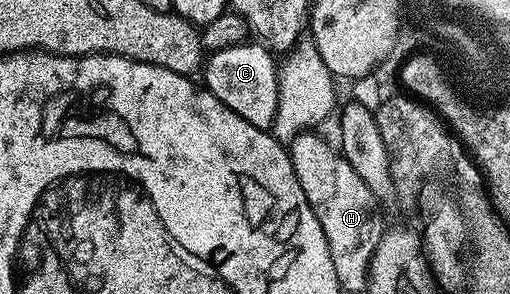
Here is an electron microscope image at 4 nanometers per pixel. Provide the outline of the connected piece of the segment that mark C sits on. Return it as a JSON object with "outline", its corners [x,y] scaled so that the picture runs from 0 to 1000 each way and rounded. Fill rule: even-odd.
{"outline":[[[480,136],[465,156],[420,170],[398,214],[398,252],[398,289],[427,344],[443,354],[443,367],[475,395],[475,408],[498,422],[498,435],[531,446],[547,313],[545,211],[535,173],[502,136]]]}

